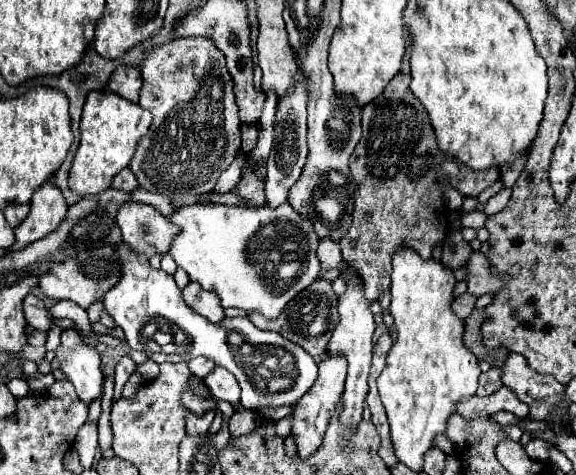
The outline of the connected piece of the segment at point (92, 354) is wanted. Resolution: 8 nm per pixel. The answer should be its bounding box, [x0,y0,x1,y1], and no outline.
[55,337,101,403]

